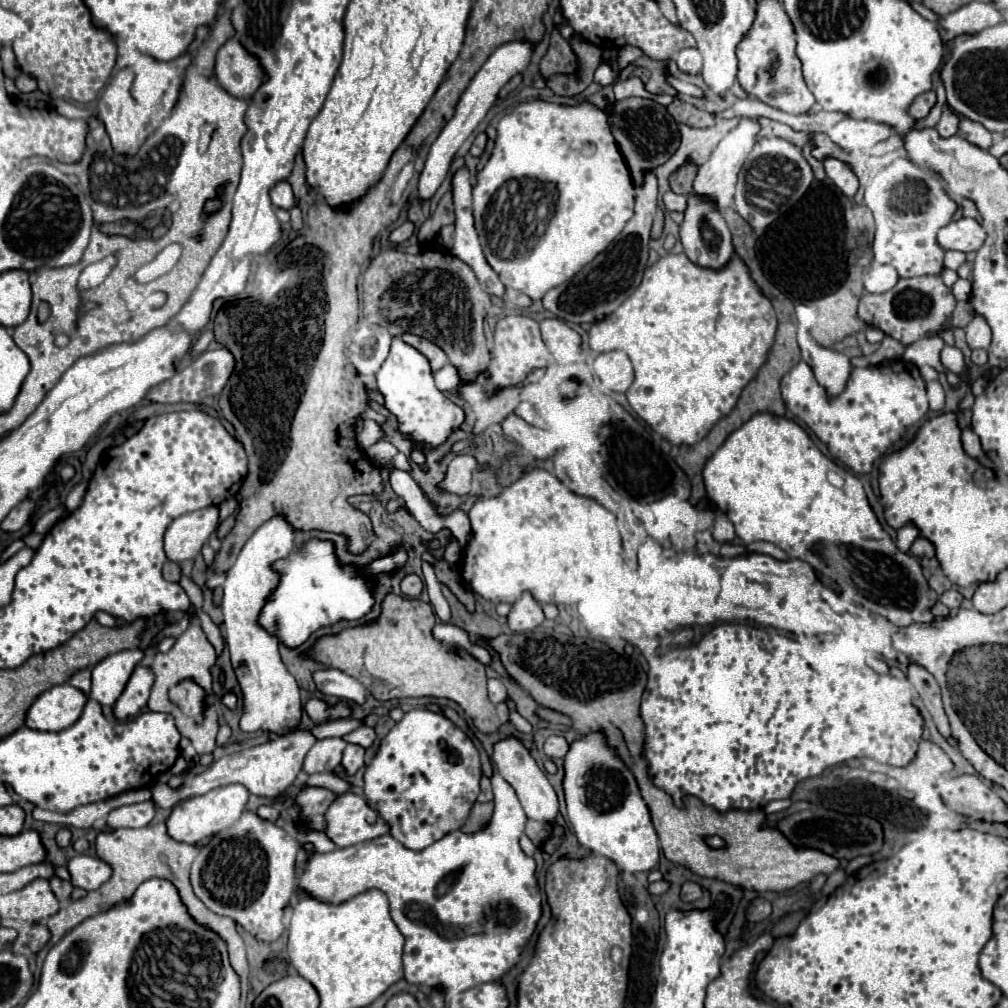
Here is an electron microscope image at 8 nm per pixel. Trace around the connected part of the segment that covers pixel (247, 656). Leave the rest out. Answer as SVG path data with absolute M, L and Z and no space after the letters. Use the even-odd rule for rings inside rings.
M276 514L250 536L242 552L238 554L236 564L228 570L228 576L224 582L222 610L226 620L232 666L244 698L244 714L240 720L240 728L244 732L270 730L274 734L286 734L290 732L290 728L294 728L300 722L300 716L302 716L300 688L294 676L284 668L280 660L278 640L258 624L258 614L268 594L276 588L276 582L278 582L278 574L272 570L272 564L278 558L286 558L292 546L294 546L294 528L288 524L284 514ZM242 560L244 560L244 566L248 566L246 572L254 572L254 574L242 576Z

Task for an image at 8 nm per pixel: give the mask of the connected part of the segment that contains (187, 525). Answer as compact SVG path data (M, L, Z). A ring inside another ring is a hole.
M208 506L176 518L168 526L164 536L164 550L168 560L182 562L196 558L196 554L208 542L210 534L216 530L218 516L220 516L220 508Z

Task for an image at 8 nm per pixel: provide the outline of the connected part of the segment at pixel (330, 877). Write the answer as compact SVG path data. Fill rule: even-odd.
M496 766L494 768L494 812L492 812L492 818L490 822L478 830L478 832L472 832L472 834L464 834L462 830L454 830L454 832L448 832L442 840L436 840L432 846L424 848L424 850L408 850L404 844L396 842L390 834L384 834L384 836L378 836L378 838L372 838L372 840L366 840L366 842L360 842L356 846L348 846L348 848L338 848L334 852L328 852L328 854L314 854L308 864L302 868L300 872L300 882L298 886L308 892L310 896L316 896L320 900L326 900L326 902L332 902L332 904L340 904L340 902L346 902L350 900L352 896L356 894L362 894L370 888L378 888L382 890L388 900L390 900L390 914L392 914L392 920L396 922L396 926L400 928L400 932L406 936L406 946L404 946L404 978L408 984L422 984L422 986L430 986L430 988L438 988L438 990L444 990L444 992L452 992L452 994L458 994L458 992L464 992L468 988L474 988L478 984L484 984L484 982L490 982L490 980L498 980L502 976L506 976L518 962L520 962L520 956L526 948L526 944L530 942L536 926L538 926L538 920L542 916L542 896L540 896L540 888L538 888L538 880L536 880L536 862L534 858L526 856L520 848L520 836L524 834L524 826L526 826L526 814L516 798L516 792L514 788L498 774Z

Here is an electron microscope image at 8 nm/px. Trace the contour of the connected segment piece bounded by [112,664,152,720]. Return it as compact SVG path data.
M136 666L124 692L120 694L120 698L116 700L116 704L112 706L112 714L118 720L126 720L130 716L140 714L146 708L148 702L148 694L152 688L152 670L148 670L146 666Z

